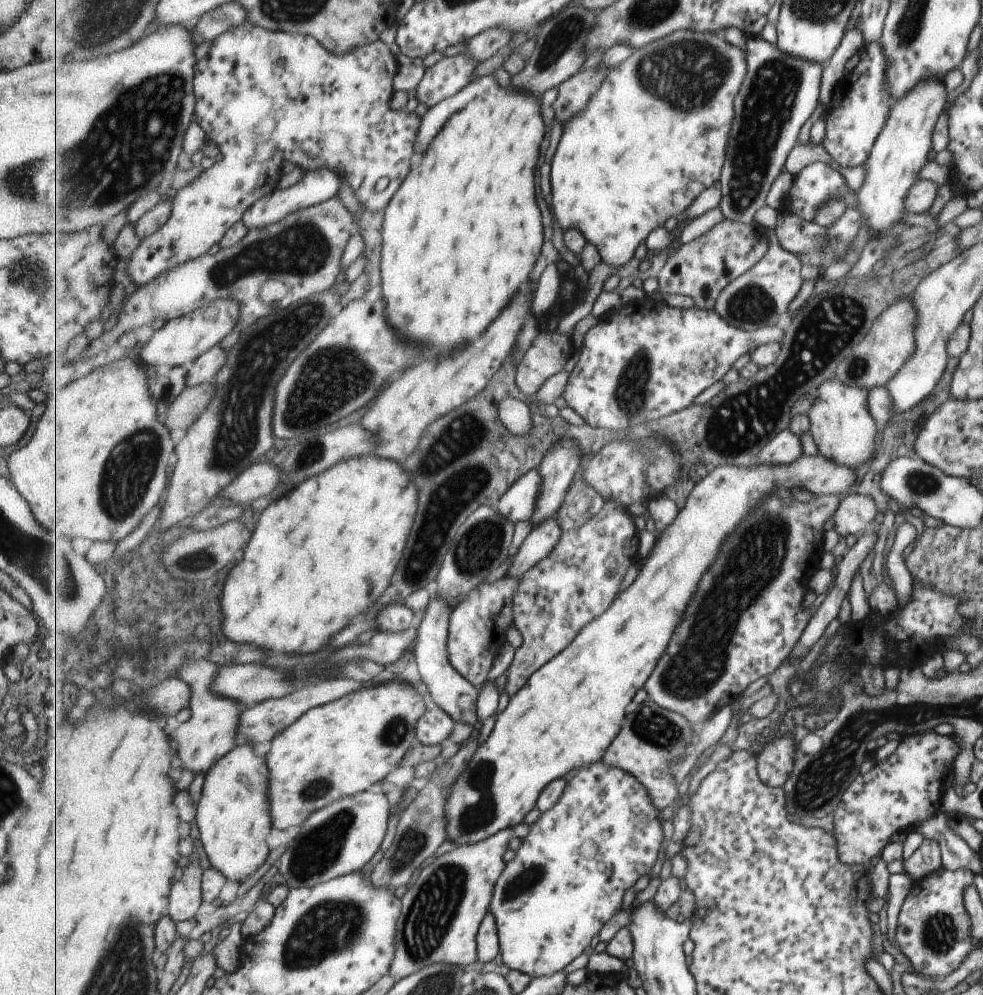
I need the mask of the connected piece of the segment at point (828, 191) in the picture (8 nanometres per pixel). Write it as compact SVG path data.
M820 161L813 162L799 175L795 175L795 177L796 182L794 182L794 186L787 196L786 212L798 215L809 221L814 221L817 210L833 199L843 199L846 203L846 208L854 208L860 211L856 193L848 187L846 179L840 175L840 172L830 167L830 165L825 165Z

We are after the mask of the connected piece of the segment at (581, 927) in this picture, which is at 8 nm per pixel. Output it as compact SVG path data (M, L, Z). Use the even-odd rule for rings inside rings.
M604 762L596 763L589 767L585 766L580 770L569 782L566 794L562 797L562 800L548 812L543 813L540 820L531 826L528 836L524 838L522 848L518 850L516 858L508 864L501 881L498 883L491 908L499 924L501 955L506 966L511 970L519 970L526 973L532 978L543 977L564 970L578 956L591 952L590 944L596 938L596 934L600 935L602 929L622 910L626 892L632 886L636 886L636 882L644 874L650 874L654 870L658 858L660 858L660 848L664 844L664 826L662 826L664 820L660 818L660 811L653 801L652 792L636 775L616 767L610 767Z

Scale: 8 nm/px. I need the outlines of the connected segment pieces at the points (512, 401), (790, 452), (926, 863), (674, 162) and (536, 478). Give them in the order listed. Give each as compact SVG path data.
M508 397L501 402L500 417L515 435L528 436L534 430L535 420L528 402L516 397Z
M791 428L782 431L764 450L758 463L791 465L804 454L803 440Z
M924 837L920 846L903 860L905 874L911 877L914 882L923 879L932 873L943 870L941 864L941 851L934 839Z
M677 30L676 33L672 33L664 40L657 40L653 44L654 46L648 45L634 51L630 58L621 62L605 80L602 88L594 95L590 106L587 106L587 109L573 121L565 124L558 150L552 160L554 206L556 206L554 212L562 230L566 232L568 229L580 229L589 242L593 242L600 249L604 262L619 269L626 266L636 256L636 250L640 244L644 244L654 230L666 226L666 222L672 216L682 217L705 190L718 184L718 180L721 180L728 157L733 124L737 118L736 98L745 88L749 73L747 50L742 50L728 42L722 33Z
M541 469L531 470L521 480L515 482L504 497L501 498L497 508L506 519L514 522L533 520L543 493L543 476Z

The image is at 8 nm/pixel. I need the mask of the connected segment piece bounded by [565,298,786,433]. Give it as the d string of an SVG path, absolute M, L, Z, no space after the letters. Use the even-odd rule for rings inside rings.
M653 298L621 305L604 315L585 335L580 362L569 378L565 398L568 406L592 426L604 427L613 433L642 429L693 405L702 392L726 378L732 366L750 352L752 346L759 347L771 342L783 344L785 334L777 325L747 331L727 322L716 309L698 306L679 309L665 300Z

